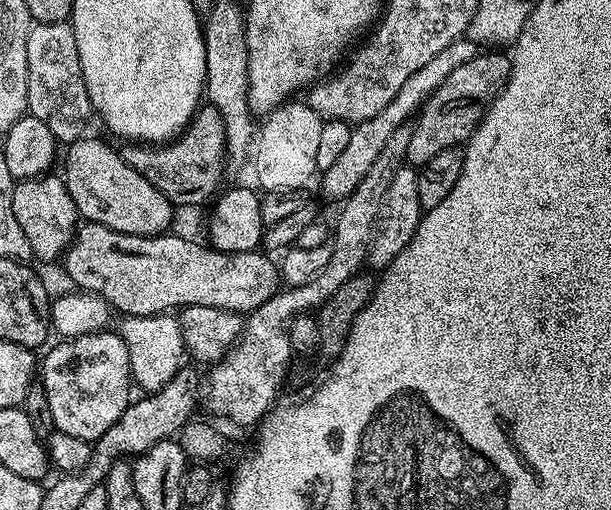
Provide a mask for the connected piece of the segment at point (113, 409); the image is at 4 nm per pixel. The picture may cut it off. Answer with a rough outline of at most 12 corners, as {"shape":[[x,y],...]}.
{"shape":[[113,329],[57,342],[39,367],[60,434],[96,441],[131,402]]}

